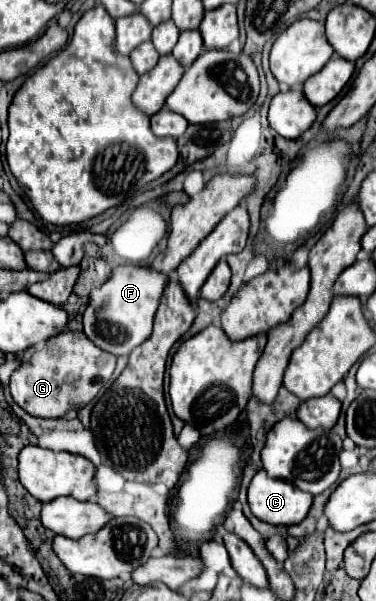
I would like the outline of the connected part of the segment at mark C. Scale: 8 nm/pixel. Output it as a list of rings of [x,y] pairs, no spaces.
[[[260,469],[248,487],[248,503],[260,521],[288,527],[300,523],[308,515],[312,495],[292,487],[288,481],[272,479]]]

